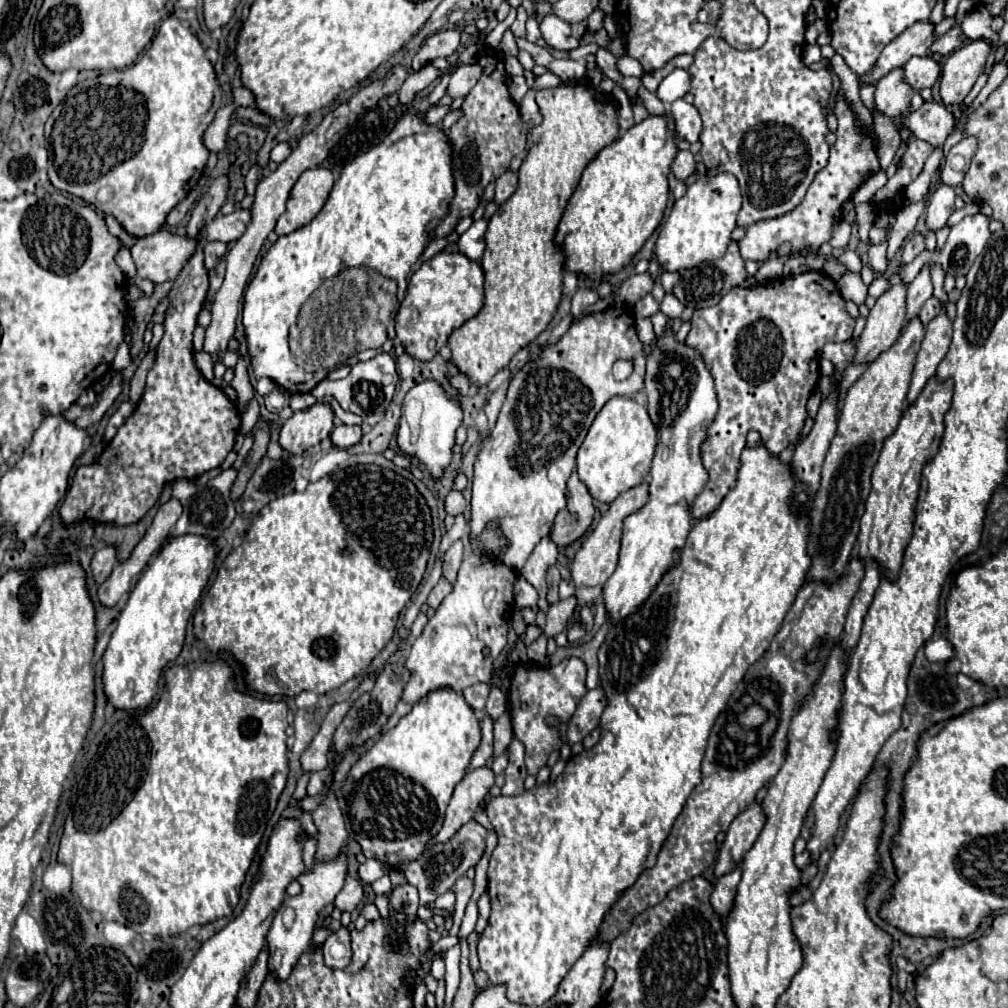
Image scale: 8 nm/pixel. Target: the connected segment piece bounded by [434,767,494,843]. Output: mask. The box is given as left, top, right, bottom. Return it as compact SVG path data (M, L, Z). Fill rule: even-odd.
M490 767L468 771L454 789L454 795L446 811L444 827L440 835L436 835L434 843L448 841L464 823L468 823L474 817L480 801L492 787L494 787L494 771Z

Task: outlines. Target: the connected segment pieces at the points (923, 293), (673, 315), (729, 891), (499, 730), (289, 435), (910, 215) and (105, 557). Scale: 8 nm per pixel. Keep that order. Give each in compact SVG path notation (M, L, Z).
M924 265L924 269L918 273L918 277L908 285L908 293L906 293L906 323L910 323L914 317L918 317L922 305L930 297L932 297L930 267Z
M666 295L664 297L664 301L660 303L660 311L664 313L664 315L668 315L668 319L678 319L680 315L682 315L682 311L684 311L684 307L680 307L680 301L674 297L674 295Z
M740 865L736 867L734 873L730 875L724 875L716 881L716 887L714 887L714 893L710 897L710 905L712 909L716 911L716 915L720 919L726 919L728 917L728 911L732 911L732 903L736 899L736 887L740 883Z
M504 713L494 724L494 745L493 757L498 757L510 744L514 737L512 731L512 721L510 721L510 713Z
M316 403L296 411L280 429L280 445L294 455L318 445L334 429L334 411L328 403Z
M924 197L924 199L922 199L922 201L918 201L918 203L910 203L910 205L906 205L904 209L900 209L900 213L896 215L896 223L890 227L888 253L886 253L888 261L892 261L892 259L894 259L896 251L898 251L898 249L900 249L900 245L904 243L904 239L906 239L908 235L912 235L912 233L914 233L916 221L918 221L918 217L924 213L926 205L928 205L928 197Z
M104 545L92 559L92 569L94 569L96 581L104 583L110 577L116 563L118 563L118 549L114 545Z

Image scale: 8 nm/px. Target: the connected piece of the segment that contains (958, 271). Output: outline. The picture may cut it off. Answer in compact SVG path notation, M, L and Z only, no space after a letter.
M978 213L972 217L964 217L950 229L944 247L936 253L936 263L944 269L946 275L958 277L970 271L974 259L982 253L990 237L988 223L988 217Z

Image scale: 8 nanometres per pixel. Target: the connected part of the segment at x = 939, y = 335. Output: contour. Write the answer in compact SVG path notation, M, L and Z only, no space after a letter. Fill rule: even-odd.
M942 311L938 317L934 317L926 325L924 341L922 341L920 351L916 355L912 381L910 381L910 391L908 391L908 397L906 397L908 405L918 399L926 381L936 375L936 367L944 359L944 355L948 351L948 345L950 345L950 339L952 339L952 323L948 321L946 313Z

